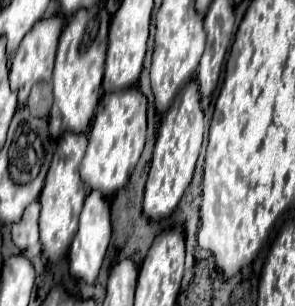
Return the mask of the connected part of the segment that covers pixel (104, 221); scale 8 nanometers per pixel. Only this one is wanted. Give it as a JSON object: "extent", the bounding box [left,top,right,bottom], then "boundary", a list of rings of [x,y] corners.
{"extent":[67,191,111,283],"boundary":[[[91,191],[85,197],[81,219],[79,219],[79,231],[75,233],[75,237],[71,241],[71,247],[69,247],[69,253],[67,253],[67,257],[69,257],[69,271],[71,271],[71,275],[75,279],[81,279],[85,283],[93,283],[95,281],[95,277],[99,273],[99,267],[103,263],[107,245],[109,245],[109,239],[111,239],[109,201],[99,191]]]}

